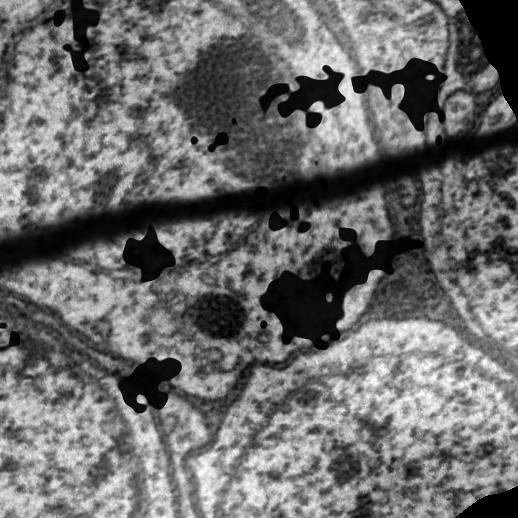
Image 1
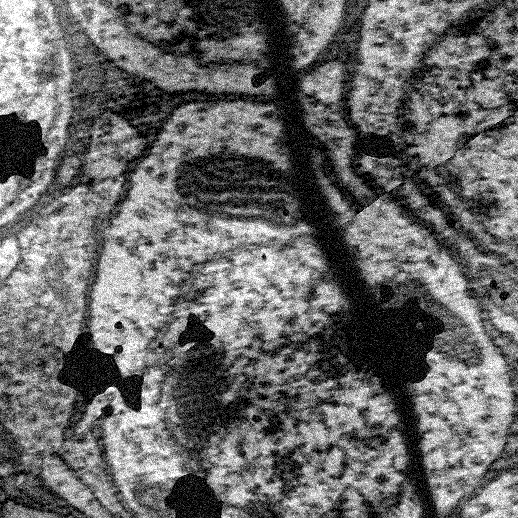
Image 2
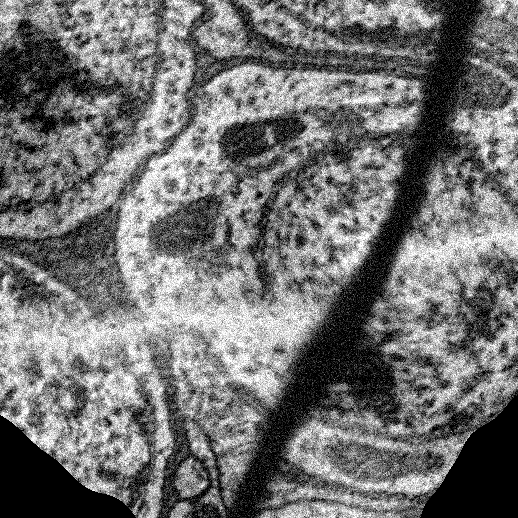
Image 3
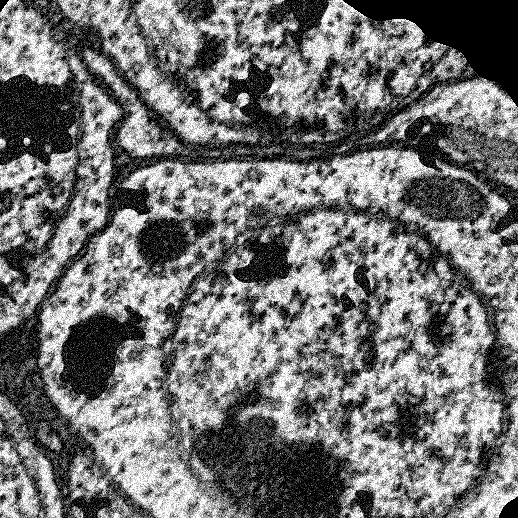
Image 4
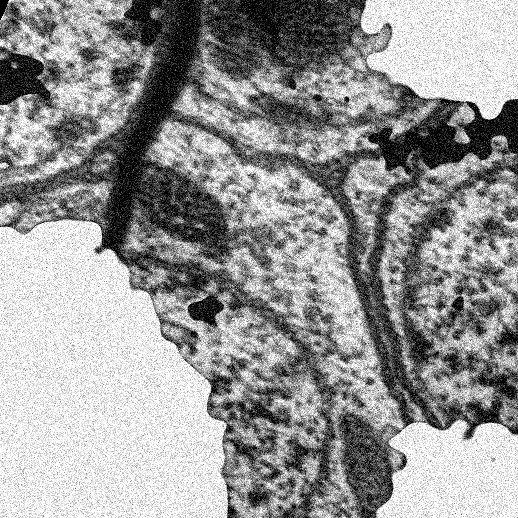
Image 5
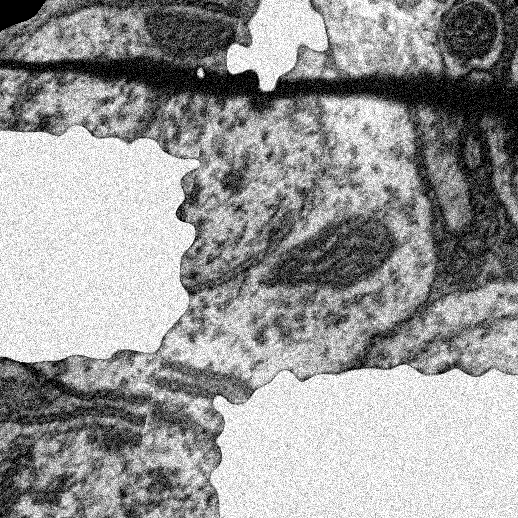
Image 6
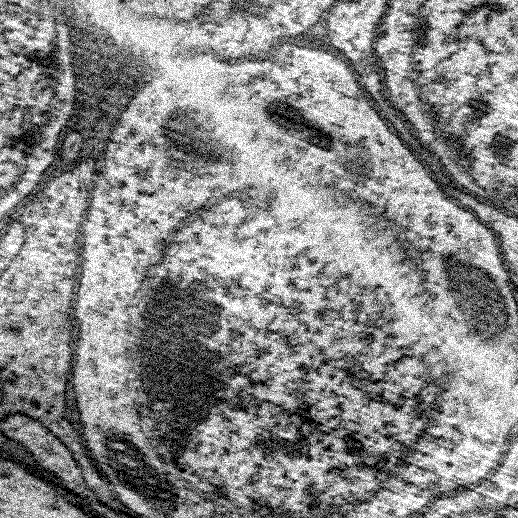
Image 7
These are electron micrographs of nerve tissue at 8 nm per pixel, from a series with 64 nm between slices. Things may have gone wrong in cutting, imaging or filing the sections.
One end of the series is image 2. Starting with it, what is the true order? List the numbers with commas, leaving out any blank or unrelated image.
2, 6, 5, 7, 3, 4, 1

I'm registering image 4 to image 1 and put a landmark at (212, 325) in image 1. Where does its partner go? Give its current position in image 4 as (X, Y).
(162, 233)

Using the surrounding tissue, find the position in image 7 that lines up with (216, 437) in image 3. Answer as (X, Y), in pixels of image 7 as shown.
(25, 259)

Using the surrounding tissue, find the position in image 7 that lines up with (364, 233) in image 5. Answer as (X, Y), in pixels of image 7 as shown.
(369, 72)

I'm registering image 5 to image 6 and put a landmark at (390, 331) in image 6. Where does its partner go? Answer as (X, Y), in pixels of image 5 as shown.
(229, 138)

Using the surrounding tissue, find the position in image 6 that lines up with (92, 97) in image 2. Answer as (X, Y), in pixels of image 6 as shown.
(504, 244)

